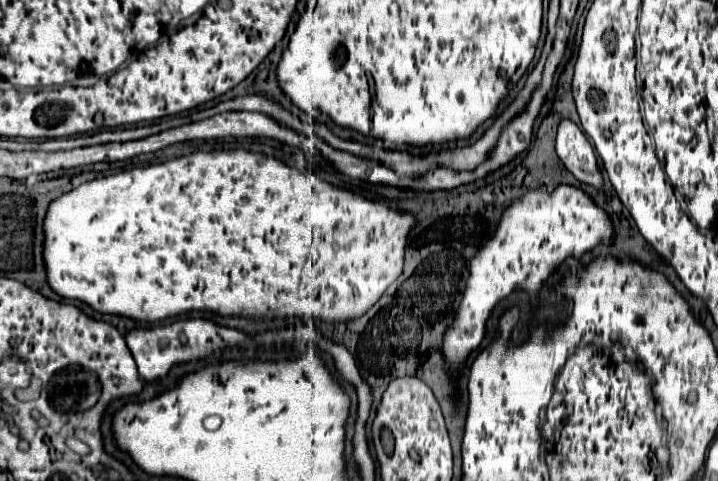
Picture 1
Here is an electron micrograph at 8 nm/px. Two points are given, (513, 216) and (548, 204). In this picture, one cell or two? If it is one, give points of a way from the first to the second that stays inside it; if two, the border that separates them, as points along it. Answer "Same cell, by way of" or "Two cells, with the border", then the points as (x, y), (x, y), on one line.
Same cell, by way of (533, 217)

